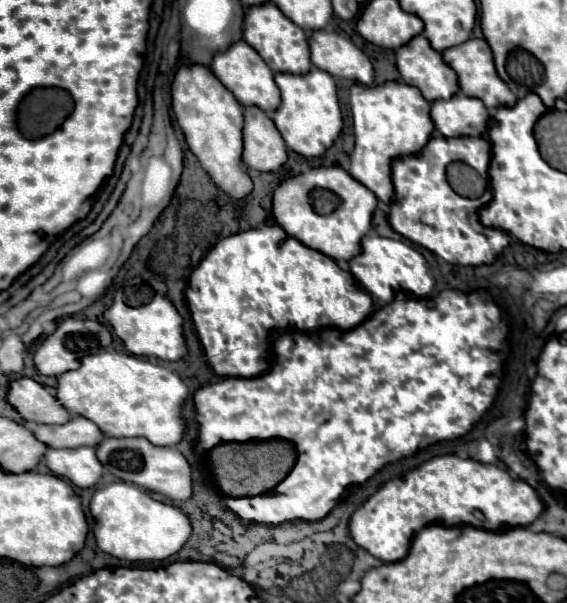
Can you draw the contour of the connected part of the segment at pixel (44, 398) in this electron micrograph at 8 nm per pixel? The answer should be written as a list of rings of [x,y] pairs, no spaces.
[[[29,377],[11,381],[9,403],[27,421],[55,425],[55,423],[67,423],[71,419],[71,413],[67,413],[67,409],[59,405],[55,391]]]

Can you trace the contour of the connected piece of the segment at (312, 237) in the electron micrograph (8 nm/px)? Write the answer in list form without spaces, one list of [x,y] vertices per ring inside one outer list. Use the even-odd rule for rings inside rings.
[[[341,167],[309,169],[307,173],[301,173],[297,177],[291,177],[287,181],[283,181],[273,193],[275,221],[283,229],[287,229],[287,235],[297,237],[307,247],[317,249],[317,251],[329,255],[335,261],[349,261],[351,257],[355,257],[355,253],[359,253],[359,241],[371,229],[371,219],[373,219],[373,213],[375,213],[375,205],[377,205],[375,195],[365,185],[355,181]],[[315,187],[317,189],[329,189],[335,195],[339,195],[341,201],[343,201],[339,211],[335,211],[331,215],[317,215],[315,211],[309,213],[309,207],[311,207],[309,205],[309,193]]]

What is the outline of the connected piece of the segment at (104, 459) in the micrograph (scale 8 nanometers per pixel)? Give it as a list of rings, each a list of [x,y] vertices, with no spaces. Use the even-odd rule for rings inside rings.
[[[105,437],[97,447],[97,457],[103,463],[103,467],[115,477],[139,485],[143,489],[163,493],[171,501],[187,501],[193,495],[191,465],[177,447],[157,447],[143,437]]]

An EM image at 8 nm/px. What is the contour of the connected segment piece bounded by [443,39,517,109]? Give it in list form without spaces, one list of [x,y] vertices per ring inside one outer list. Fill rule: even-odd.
[[[469,39],[461,45],[449,47],[443,51],[443,59],[449,63],[449,67],[457,73],[459,77],[459,85],[461,91],[469,97],[477,97],[485,103],[487,109],[495,109],[495,107],[507,107],[507,105],[515,105],[517,97],[513,95],[513,91],[507,87],[507,83],[495,73],[495,61],[493,61],[493,53],[491,47],[487,45],[485,39]]]

